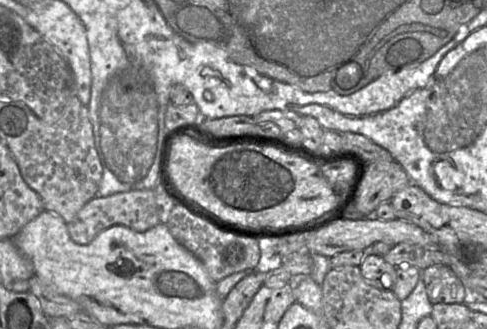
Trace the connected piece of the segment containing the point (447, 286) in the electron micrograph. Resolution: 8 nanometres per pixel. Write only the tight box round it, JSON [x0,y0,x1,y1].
[421,264,467,304]

